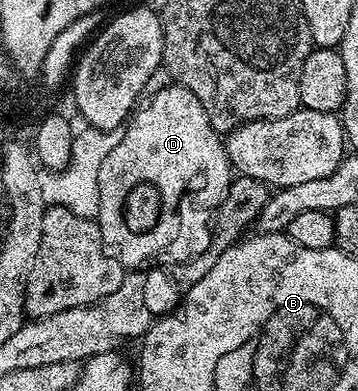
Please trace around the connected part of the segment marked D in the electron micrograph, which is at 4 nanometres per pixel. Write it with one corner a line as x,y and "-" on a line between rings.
169,85
147,101
149,103
144,108
141,106
127,120
123,128
124,136
116,139
114,149
110,149
98,173
100,232
116,258
128,269
139,268
136,267
139,263
144,263
147,259
154,258
156,254
160,255
166,251
164,243
171,238
175,222
171,219
171,215
173,208
176,208
176,200
184,188
200,182
207,183
212,190
212,196
223,200
221,191
227,191
234,178
225,140
210,125
210,117
206,117
202,101
198,101
198,97
190,93
190,89

